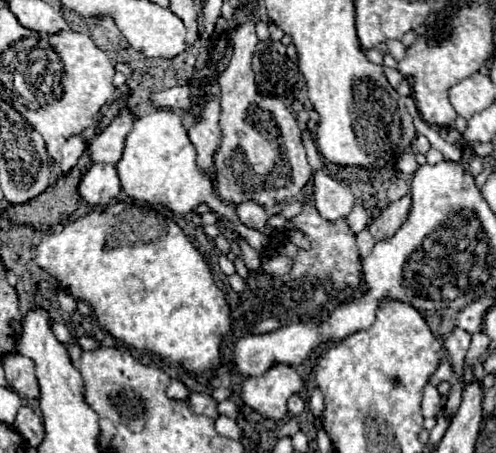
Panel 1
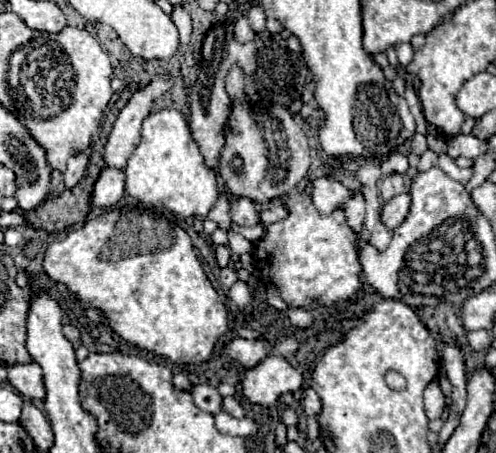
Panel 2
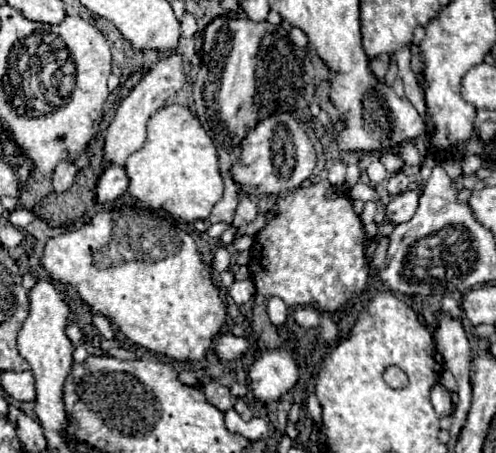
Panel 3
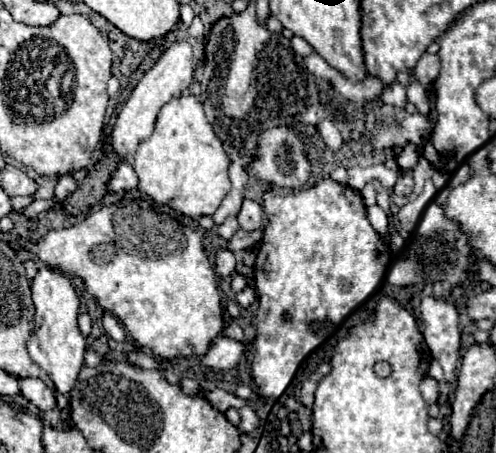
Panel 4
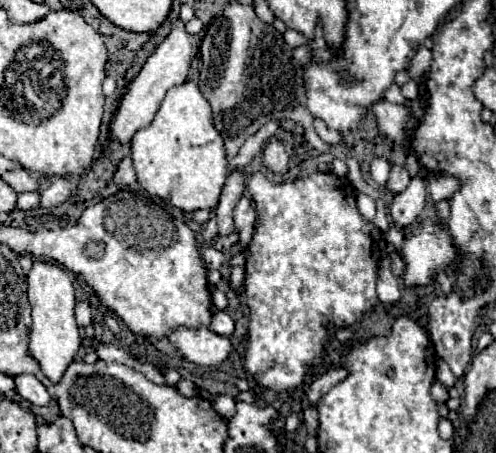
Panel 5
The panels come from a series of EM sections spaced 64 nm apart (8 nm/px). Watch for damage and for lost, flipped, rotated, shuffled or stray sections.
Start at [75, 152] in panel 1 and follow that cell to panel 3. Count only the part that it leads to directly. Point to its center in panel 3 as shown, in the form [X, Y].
[64, 177]

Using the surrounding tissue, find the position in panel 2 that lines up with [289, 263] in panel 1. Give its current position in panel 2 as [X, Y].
[286, 271]

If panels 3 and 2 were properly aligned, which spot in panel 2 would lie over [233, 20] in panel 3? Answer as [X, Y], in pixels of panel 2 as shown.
[229, 24]

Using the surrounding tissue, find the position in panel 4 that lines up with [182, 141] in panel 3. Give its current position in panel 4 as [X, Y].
[185, 138]

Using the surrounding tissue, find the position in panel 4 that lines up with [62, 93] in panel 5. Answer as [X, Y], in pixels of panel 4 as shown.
[65, 95]

